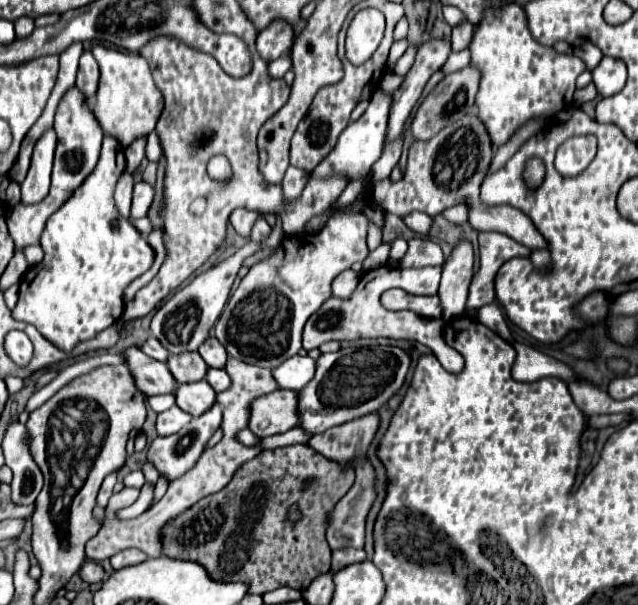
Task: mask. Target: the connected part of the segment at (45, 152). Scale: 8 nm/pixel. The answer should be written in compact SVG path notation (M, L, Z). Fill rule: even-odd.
M47 128L43 132L43 136L37 140L35 150L33 150L33 158L31 158L29 174L27 174L25 182L20 184L23 204L37 204L49 194L55 142L57 142L57 136L55 136L53 128Z

